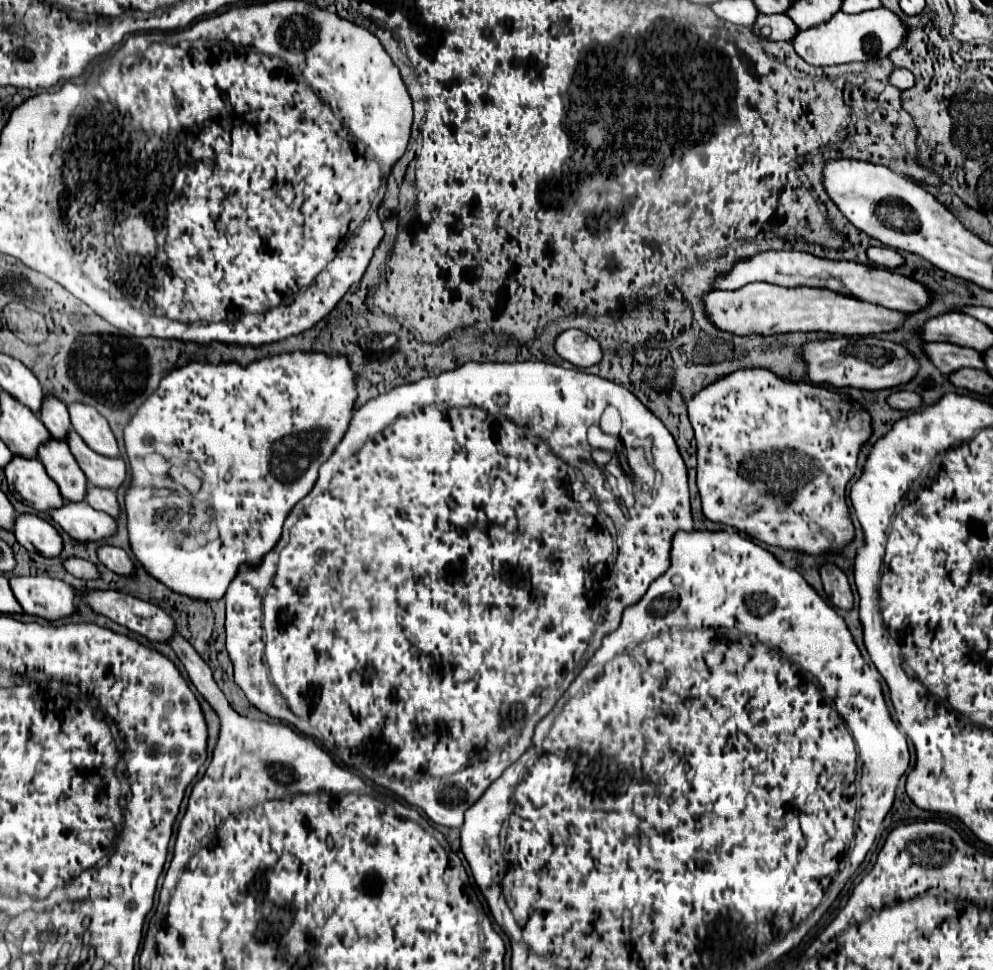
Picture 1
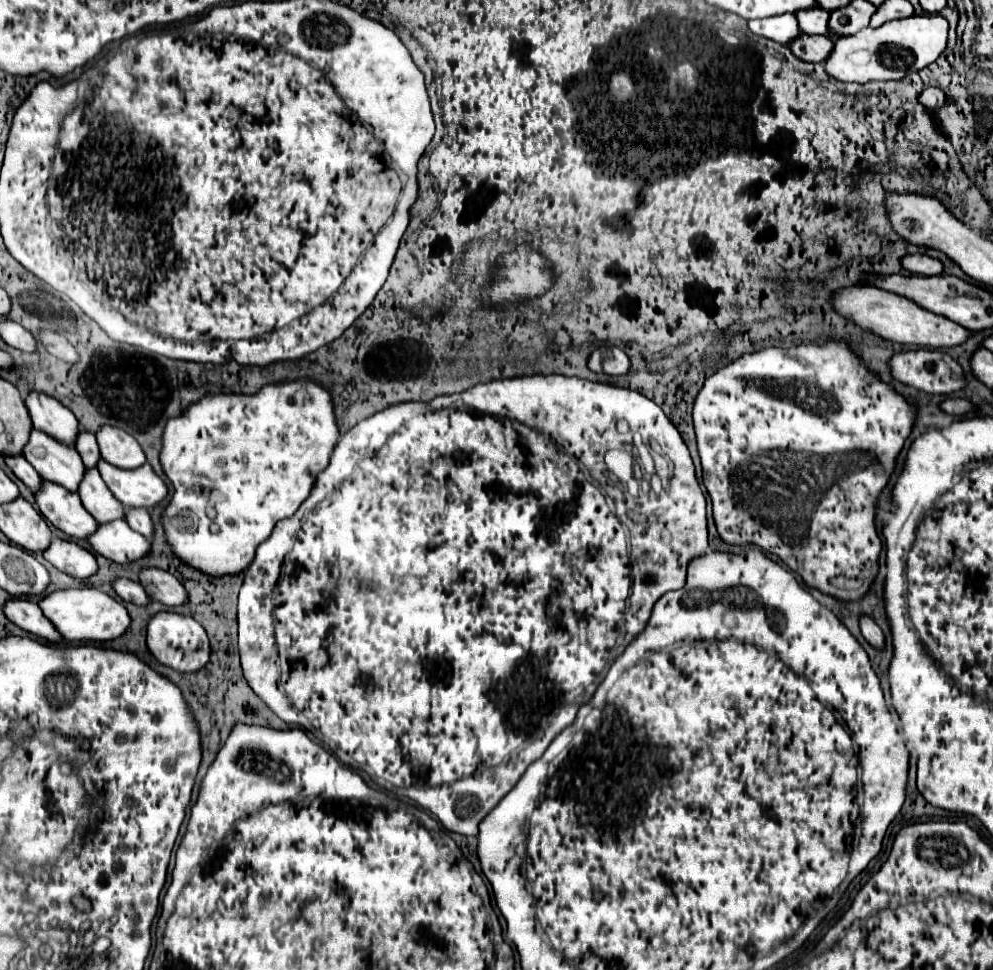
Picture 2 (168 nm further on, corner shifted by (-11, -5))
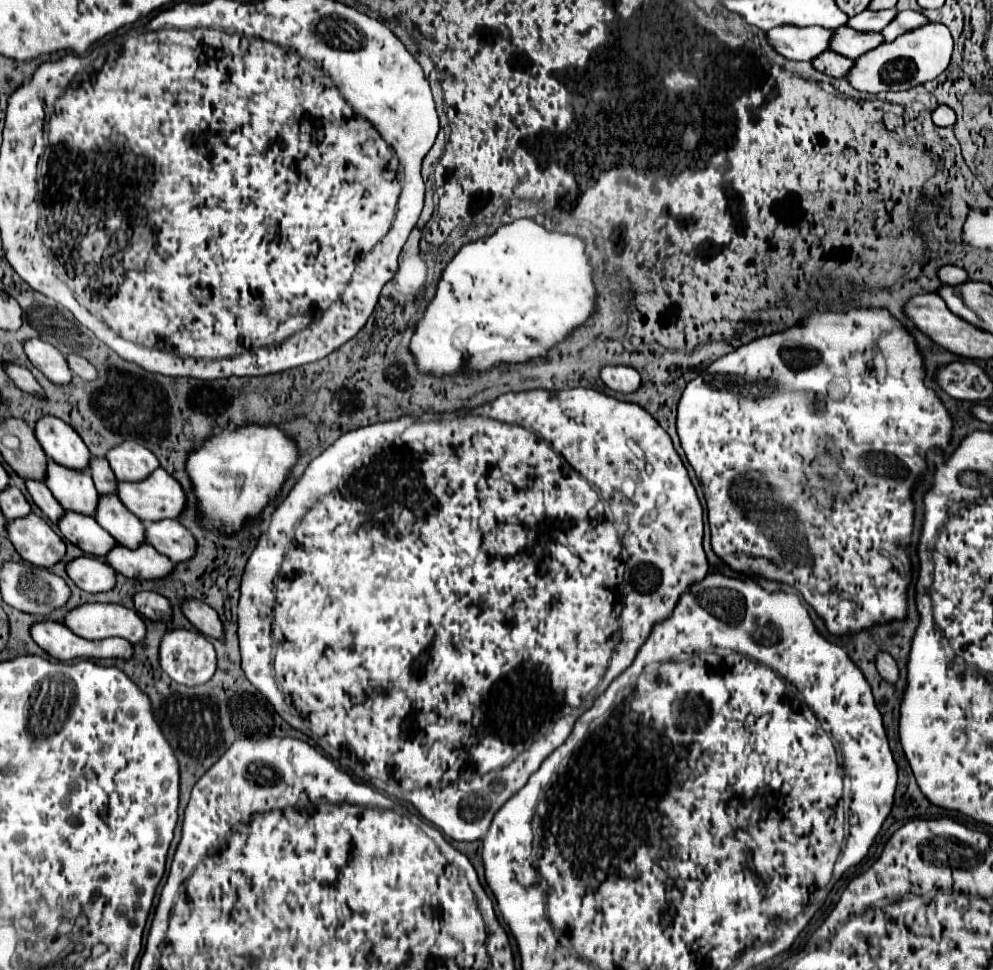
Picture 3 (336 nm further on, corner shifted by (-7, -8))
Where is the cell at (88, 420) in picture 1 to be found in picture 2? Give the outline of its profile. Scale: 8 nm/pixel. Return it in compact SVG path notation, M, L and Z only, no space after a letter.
M103 426L95 436L103 460L119 468L137 468L145 462L145 454L139 448L137 440L127 432L123 432L121 428Z

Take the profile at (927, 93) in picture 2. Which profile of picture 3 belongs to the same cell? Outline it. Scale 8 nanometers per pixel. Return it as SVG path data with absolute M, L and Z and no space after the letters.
M939 105L935 111L933 111L933 123L939 125L939 127L953 127L955 125L955 111L945 107L945 105Z

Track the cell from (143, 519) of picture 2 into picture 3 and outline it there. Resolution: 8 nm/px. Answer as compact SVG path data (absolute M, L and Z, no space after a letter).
M173 519L149 523L147 541L173 563L185 563L187 559L193 559L197 551L197 541L191 531Z

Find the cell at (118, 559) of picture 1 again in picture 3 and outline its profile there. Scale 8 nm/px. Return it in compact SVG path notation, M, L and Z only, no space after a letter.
M187 601L183 605L183 613L187 615L187 619L205 635L205 637L213 637L213 639L219 639L223 641L225 639L225 627L223 627L223 621L219 619L219 615L207 607L205 603L201 601Z

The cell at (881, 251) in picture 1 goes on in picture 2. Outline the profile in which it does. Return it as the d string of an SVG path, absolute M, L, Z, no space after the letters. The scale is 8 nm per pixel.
M907 254L901 258L901 266L913 274L921 276L937 276L943 272L943 266L937 258L931 258L927 254Z

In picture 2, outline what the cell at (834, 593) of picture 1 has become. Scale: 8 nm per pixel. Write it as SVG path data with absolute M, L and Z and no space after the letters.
M865 614L859 616L859 626L861 626L861 634L863 638L873 646L873 648L883 648L885 646L885 636L881 632L881 628Z

